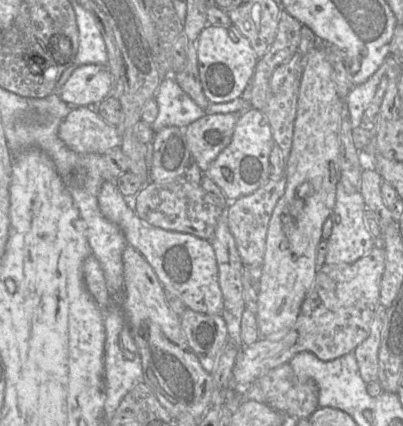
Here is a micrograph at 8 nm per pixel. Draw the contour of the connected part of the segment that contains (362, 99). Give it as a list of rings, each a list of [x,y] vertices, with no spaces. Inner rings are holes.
[[[384,61],[366,82],[354,85],[345,98],[344,103],[350,112],[353,128],[359,127],[363,113],[373,101],[376,89],[386,72],[387,64]]]

